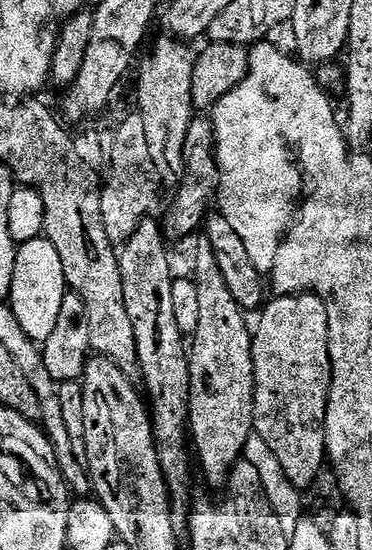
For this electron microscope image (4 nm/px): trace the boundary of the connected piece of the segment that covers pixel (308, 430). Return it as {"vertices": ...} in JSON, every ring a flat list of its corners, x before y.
{"vertices":[[306,292,304,294,283,294,273,296,262,305,259,311,257,326,252,331,253,335,253,379,255,388,253,389,253,429,263,440,267,440,267,448,279,456,279,465,282,466,283,472,287,472,287,480,295,484,299,491,308,491,308,486,313,486,317,482,317,477,321,474,321,469,326,469,327,455,325,452,325,417,327,416,327,404,329,403,329,389,333,383,333,361,329,355,329,313,327,304,319,295]]}

